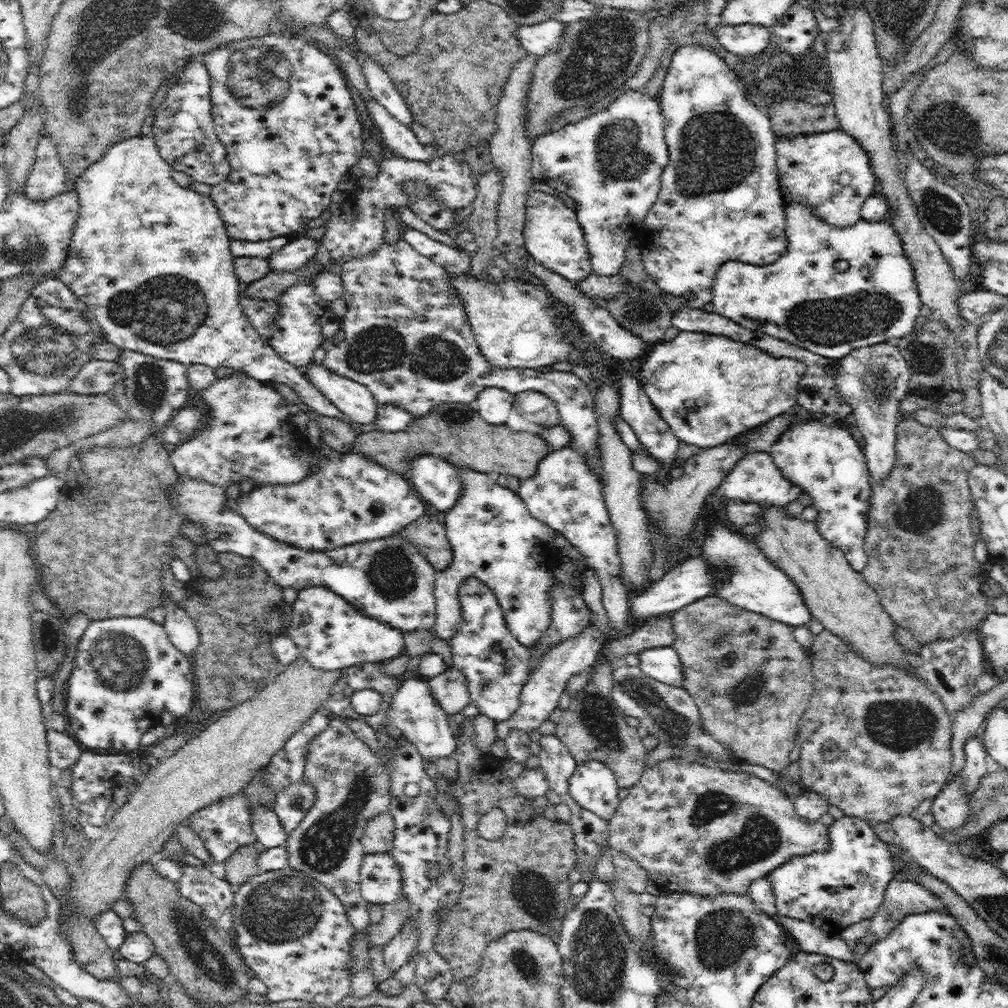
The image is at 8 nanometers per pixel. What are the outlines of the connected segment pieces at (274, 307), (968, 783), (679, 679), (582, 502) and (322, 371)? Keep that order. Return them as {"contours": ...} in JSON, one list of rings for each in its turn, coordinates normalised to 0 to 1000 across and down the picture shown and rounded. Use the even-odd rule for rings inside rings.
{"contours":[[[[238,282],[238,303],[242,307],[242,313],[246,314],[248,321],[256,328],[266,340],[270,335],[270,319],[277,312],[277,302],[274,298],[253,298],[245,294],[244,289],[239,289],[245,282]]],[[[964,730],[957,737],[956,785],[964,789],[971,782],[975,771],[983,764],[985,758],[977,744],[975,733]]],[[[669,642],[643,643],[637,645],[633,652],[635,665],[640,670],[665,681],[677,682],[679,666]]],[[[558,443],[555,446],[546,446],[536,458],[534,458],[534,466],[528,474],[516,475],[516,482],[514,482],[514,490],[516,494],[522,499],[524,507],[533,516],[542,519],[550,527],[556,527],[558,531],[567,539],[577,549],[582,563],[587,564],[597,580],[597,597],[603,610],[608,631],[619,631],[625,629],[627,624],[625,619],[625,598],[623,595],[626,590],[623,579],[616,570],[615,553],[613,552],[611,540],[611,527],[605,517],[603,511],[600,494],[598,493],[598,480],[595,479],[595,473],[585,467],[581,453],[567,443]]],[[[310,357],[300,367],[308,380],[329,398],[346,419],[359,421],[365,426],[371,423],[376,401],[361,381],[333,372]]]]}

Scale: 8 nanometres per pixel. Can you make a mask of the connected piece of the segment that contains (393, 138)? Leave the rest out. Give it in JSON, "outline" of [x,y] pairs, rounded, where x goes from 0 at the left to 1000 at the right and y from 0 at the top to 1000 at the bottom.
{"outline":[[[371,96],[362,106],[374,129],[378,129],[379,143],[385,152],[405,159],[425,161],[437,151],[432,143],[419,144],[409,128],[389,115]]]}

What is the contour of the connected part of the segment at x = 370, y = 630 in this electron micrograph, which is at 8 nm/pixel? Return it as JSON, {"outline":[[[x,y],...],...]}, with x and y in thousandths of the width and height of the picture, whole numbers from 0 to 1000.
{"outline":[[[309,581],[297,585],[289,601],[286,630],[297,643],[298,651],[312,663],[329,666],[365,657],[383,658],[401,648],[402,629],[396,623],[361,611],[324,582]]]}

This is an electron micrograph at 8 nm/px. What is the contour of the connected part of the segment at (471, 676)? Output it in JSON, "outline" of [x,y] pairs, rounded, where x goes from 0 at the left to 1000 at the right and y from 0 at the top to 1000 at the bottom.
{"outline":[[[464,571],[455,581],[457,599],[457,619],[452,629],[443,636],[448,647],[448,659],[452,665],[460,669],[463,675],[465,693],[473,701],[476,708],[488,712],[492,716],[500,716],[510,710],[515,701],[515,692],[520,679],[525,674],[526,646],[518,640],[502,622],[502,614],[492,590],[477,575]]]}

